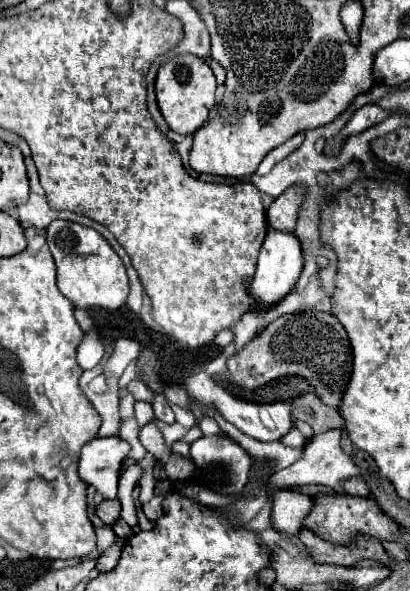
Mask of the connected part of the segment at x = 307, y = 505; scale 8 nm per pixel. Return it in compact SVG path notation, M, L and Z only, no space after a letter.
M292 490L272 492L272 510L274 510L272 526L286 534L298 534L312 506L312 498L302 492L292 492Z

